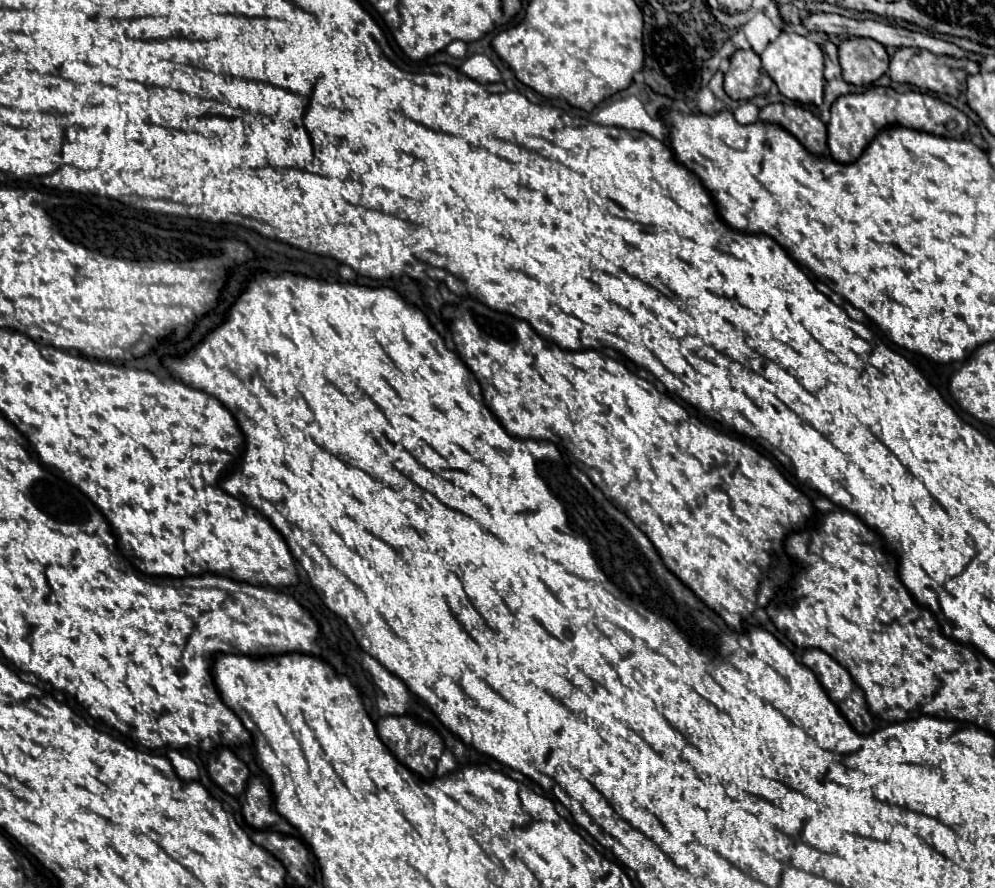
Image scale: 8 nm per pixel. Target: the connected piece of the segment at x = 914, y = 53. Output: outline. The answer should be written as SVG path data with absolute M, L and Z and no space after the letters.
M913 47L897 49L897 53L891 57L891 65L887 71L887 75L897 83L909 83L909 85L915 85L925 91L945 93L945 95L953 95L953 97L957 97L959 93L965 93L967 77L975 75L975 73L979 73L977 61L971 61L967 57L957 59L951 55L935 57L935 53L931 53L927 49L913 49Z

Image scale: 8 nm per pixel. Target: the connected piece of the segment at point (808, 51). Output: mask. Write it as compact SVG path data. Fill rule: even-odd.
M781 33L773 43L767 45L767 49L761 53L763 69L769 73L769 77L775 81L779 91L801 105L823 105L823 89L825 89L825 53L817 43L813 43L809 37L803 35L789 35Z

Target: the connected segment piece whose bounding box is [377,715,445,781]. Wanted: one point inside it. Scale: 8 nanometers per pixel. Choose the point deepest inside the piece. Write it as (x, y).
(418, 747)

